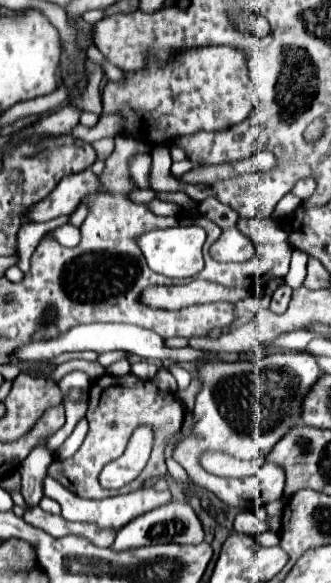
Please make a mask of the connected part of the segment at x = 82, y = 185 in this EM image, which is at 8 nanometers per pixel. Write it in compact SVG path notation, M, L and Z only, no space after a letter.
M92 170L64 176L60 184L52 190L52 194L48 194L42 202L38 202L38 206L32 206L30 218L34 218L34 222L48 222L58 216L68 216L78 208L80 200L86 194L98 190L100 184Z

